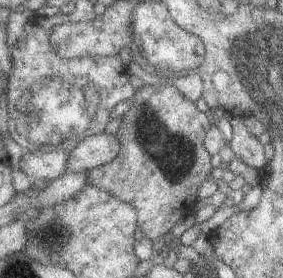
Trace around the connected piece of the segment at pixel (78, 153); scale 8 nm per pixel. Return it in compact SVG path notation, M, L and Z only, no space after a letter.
M105 132L91 135L70 150L66 170L72 173L89 172L92 168L111 162L120 151L117 137Z

